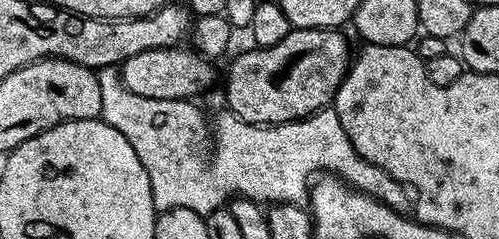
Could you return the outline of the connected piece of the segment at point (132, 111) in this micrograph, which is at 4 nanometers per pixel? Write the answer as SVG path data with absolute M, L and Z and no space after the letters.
M118 67L100 68L97 75L101 86L101 118L113 130L125 134L137 158L141 158L141 166L149 174L156 209L184 208L207 217L232 198L257 200L264 206L302 205L308 199L315 168L327 168L323 170L385 204L390 200L396 200L400 206L408 203L409 192L404 184L385 174L381 166L365 162L353 150L353 142L349 142L349 134L345 134L334 107L322 108L306 120L291 120L288 124L246 124L228 115L227 164L215 164L211 168L207 120L195 105L198 103L141 98L125 88Z

